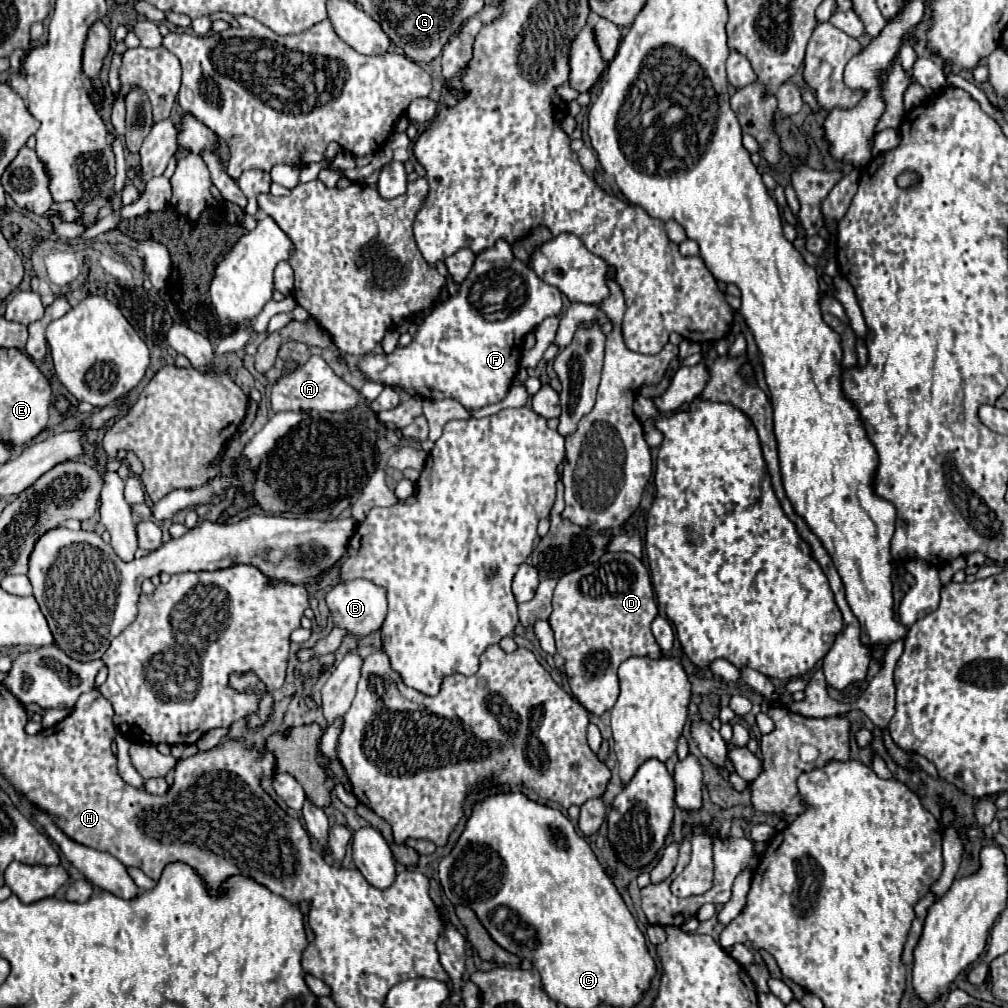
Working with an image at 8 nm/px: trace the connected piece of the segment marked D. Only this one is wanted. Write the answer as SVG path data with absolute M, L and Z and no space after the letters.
M607 552L599 562L587 564L567 576L559 578L553 594L553 612L549 616L551 630L555 632L557 652L565 658L565 672L569 686L577 700L593 714L601 716L611 710L617 700L617 668L631 656L661 658L663 652L651 634L651 622L657 616L657 602L651 586L649 570L643 562L629 552Z

